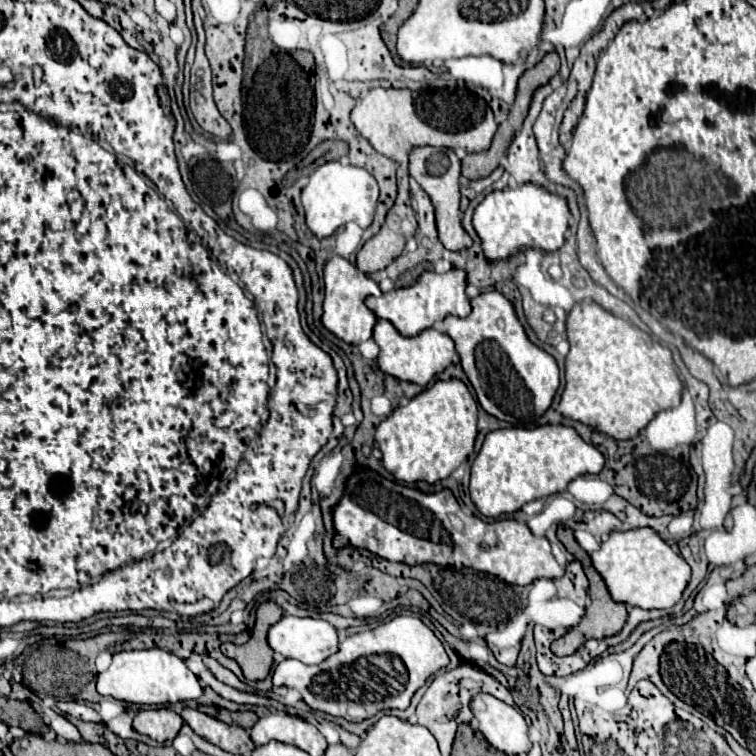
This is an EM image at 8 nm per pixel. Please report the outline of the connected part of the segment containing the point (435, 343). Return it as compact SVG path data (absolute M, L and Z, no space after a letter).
M379 319L377 325L373 327L373 339L377 341L377 345L381 347L377 365L383 373L393 375L401 381L409 381L409 383L417 383L417 385L427 385L439 371L443 371L447 365L451 365L453 353L455 353L455 345L453 339L445 333L439 333L437 329L429 327L425 331L421 331L415 337L403 337L391 321L387 319Z

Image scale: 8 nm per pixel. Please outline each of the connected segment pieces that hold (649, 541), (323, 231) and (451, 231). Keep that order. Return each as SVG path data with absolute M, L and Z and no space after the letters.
M651 527L617 531L601 543L601 549L591 553L593 567L601 573L615 601L629 603L641 609L673 607L691 579L691 567L675 553Z
M327 161L311 173L309 183L303 187L301 193L307 227L319 239L329 237L337 227L349 221L355 221L361 229L365 229L373 221L377 197L379 197L379 187L369 171L341 161Z
M417 147L409 155L409 173L411 177L427 191L435 207L435 221L441 243L449 251L463 251L473 245L473 239L461 225L461 209L459 209L459 177L461 177L461 163L453 149L431 149L431 147Z

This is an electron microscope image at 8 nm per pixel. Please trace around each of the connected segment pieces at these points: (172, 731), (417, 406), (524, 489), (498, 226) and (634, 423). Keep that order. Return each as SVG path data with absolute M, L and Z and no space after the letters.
M167 707L139 711L133 719L135 731L139 731L143 735L149 735L151 739L155 739L159 743L173 741L175 735L179 733L181 725L183 725L183 719Z
M459 379L435 381L429 389L415 395L407 405L397 407L379 423L375 441L383 453L383 465L399 481L429 481L449 477L473 451L477 437L477 403L467 385Z
M541 425L533 429L495 429L487 433L479 455L473 461L469 485L471 501L487 517L515 513L533 499L565 491L569 481L577 475L599 473L603 463L603 455L593 445L585 443L573 427Z
M525 183L523 187L505 187L491 191L473 213L473 227L481 237L485 257L505 259L523 247L535 247L543 251L555 251L565 241L565 231L569 227L569 205L567 199L541 189L539 185Z
M593 301L577 303L567 315L567 339L571 349L565 359L565 391L561 395L561 415L581 421L613 439L635 437L661 409L681 403L683 383L675 371L671 351L629 321L611 315Z

